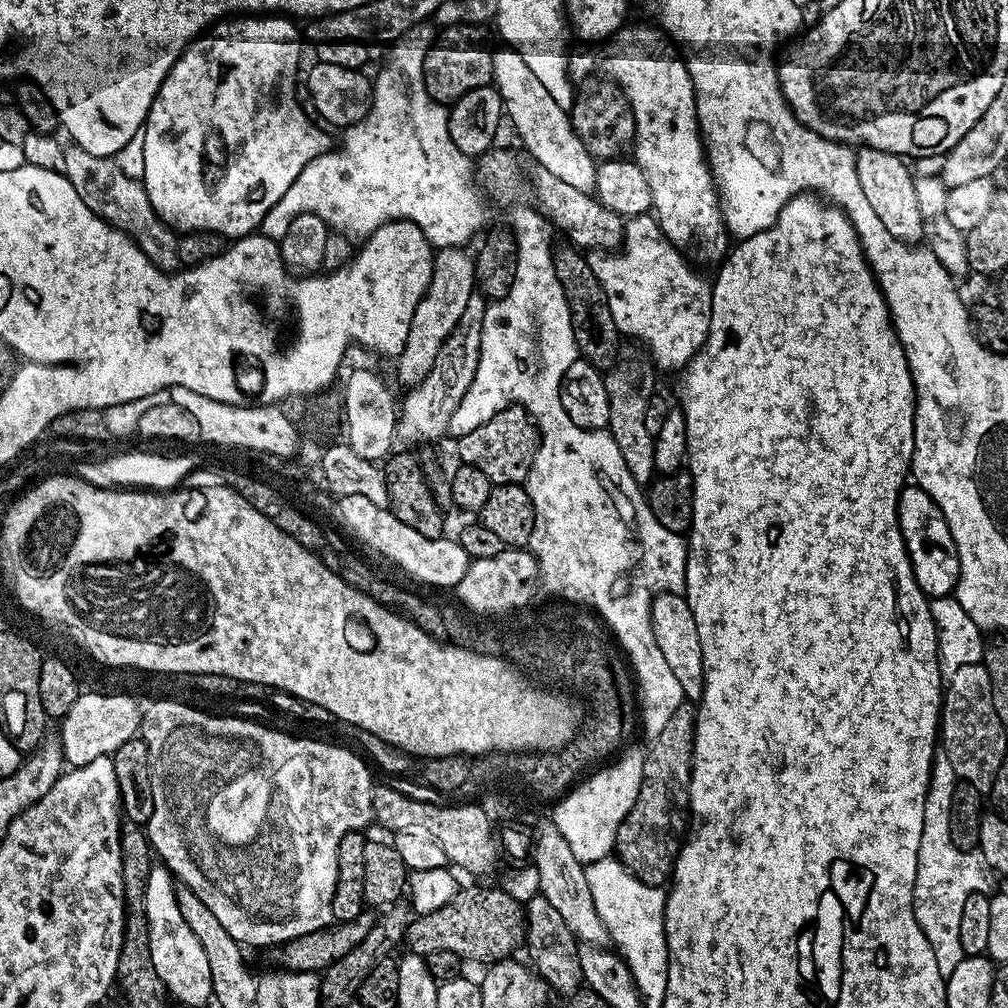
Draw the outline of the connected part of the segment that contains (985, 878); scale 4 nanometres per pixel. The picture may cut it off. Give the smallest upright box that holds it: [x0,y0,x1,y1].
[912,751,994,978]

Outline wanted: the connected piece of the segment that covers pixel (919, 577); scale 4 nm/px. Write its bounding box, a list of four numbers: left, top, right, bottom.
[896,486,960,598]

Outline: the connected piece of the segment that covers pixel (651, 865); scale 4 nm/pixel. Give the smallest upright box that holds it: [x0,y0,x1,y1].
[615,700,697,888]

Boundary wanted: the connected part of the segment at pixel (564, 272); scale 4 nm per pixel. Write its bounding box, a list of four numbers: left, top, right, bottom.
[552,246,622,370]

